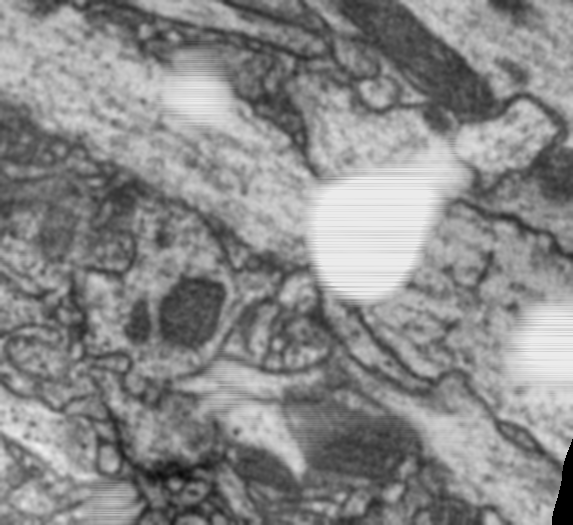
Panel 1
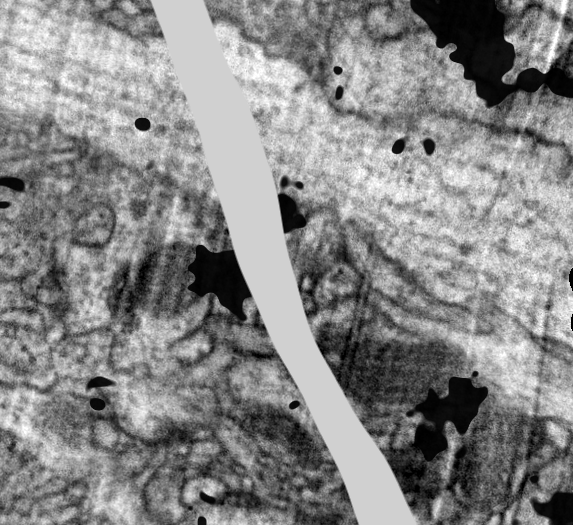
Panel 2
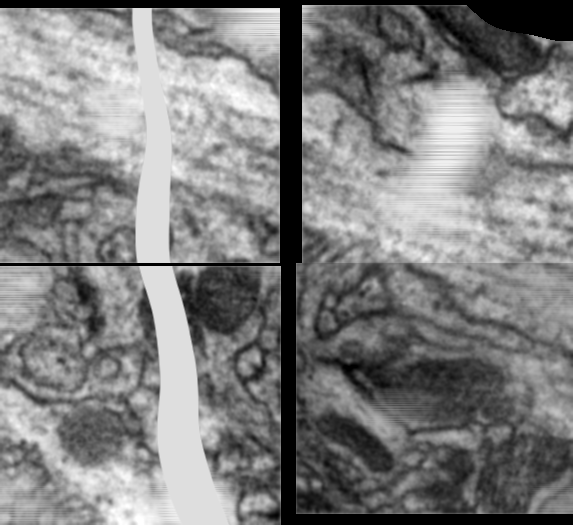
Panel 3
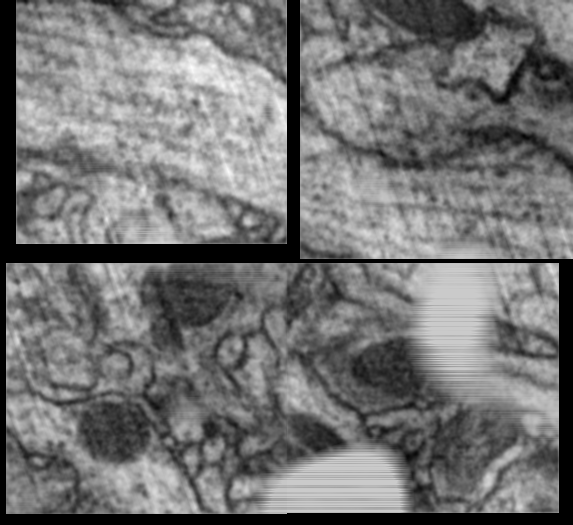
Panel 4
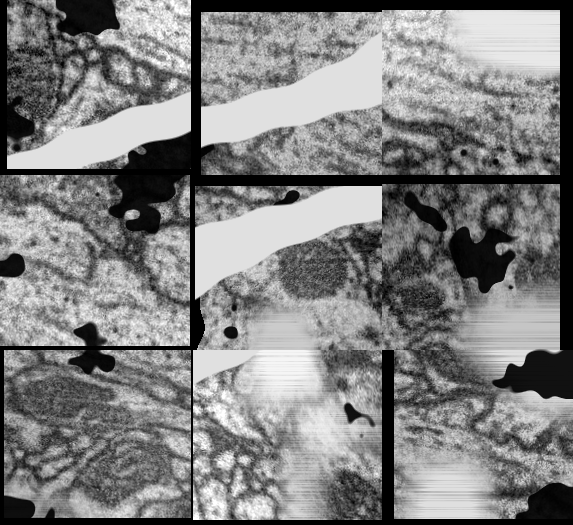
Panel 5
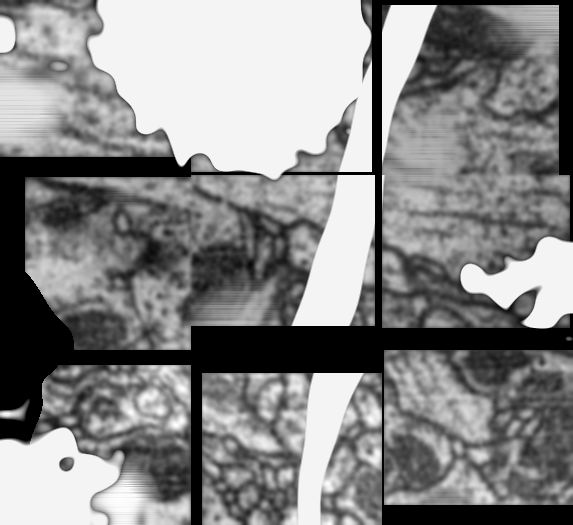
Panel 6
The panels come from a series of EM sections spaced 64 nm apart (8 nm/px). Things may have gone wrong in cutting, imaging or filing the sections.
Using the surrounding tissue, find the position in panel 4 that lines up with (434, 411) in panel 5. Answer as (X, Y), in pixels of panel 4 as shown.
(400, 71)

